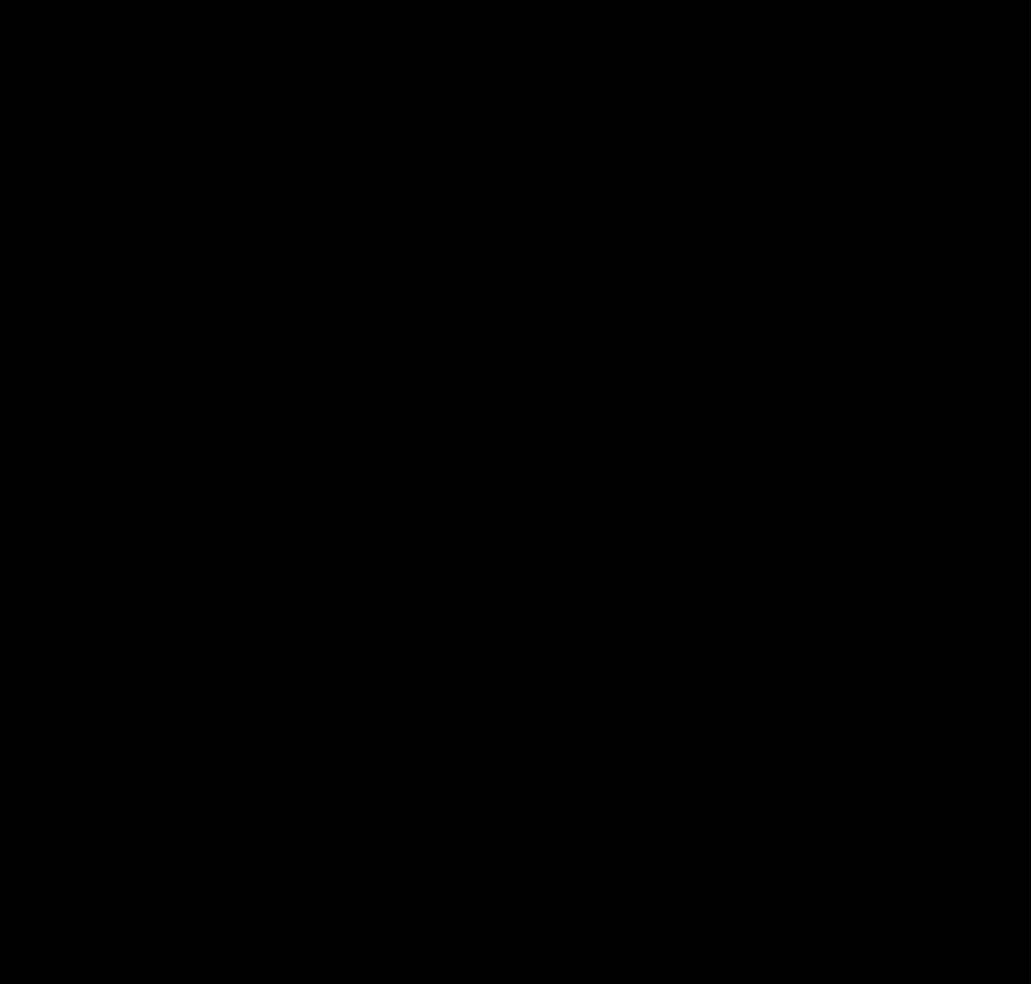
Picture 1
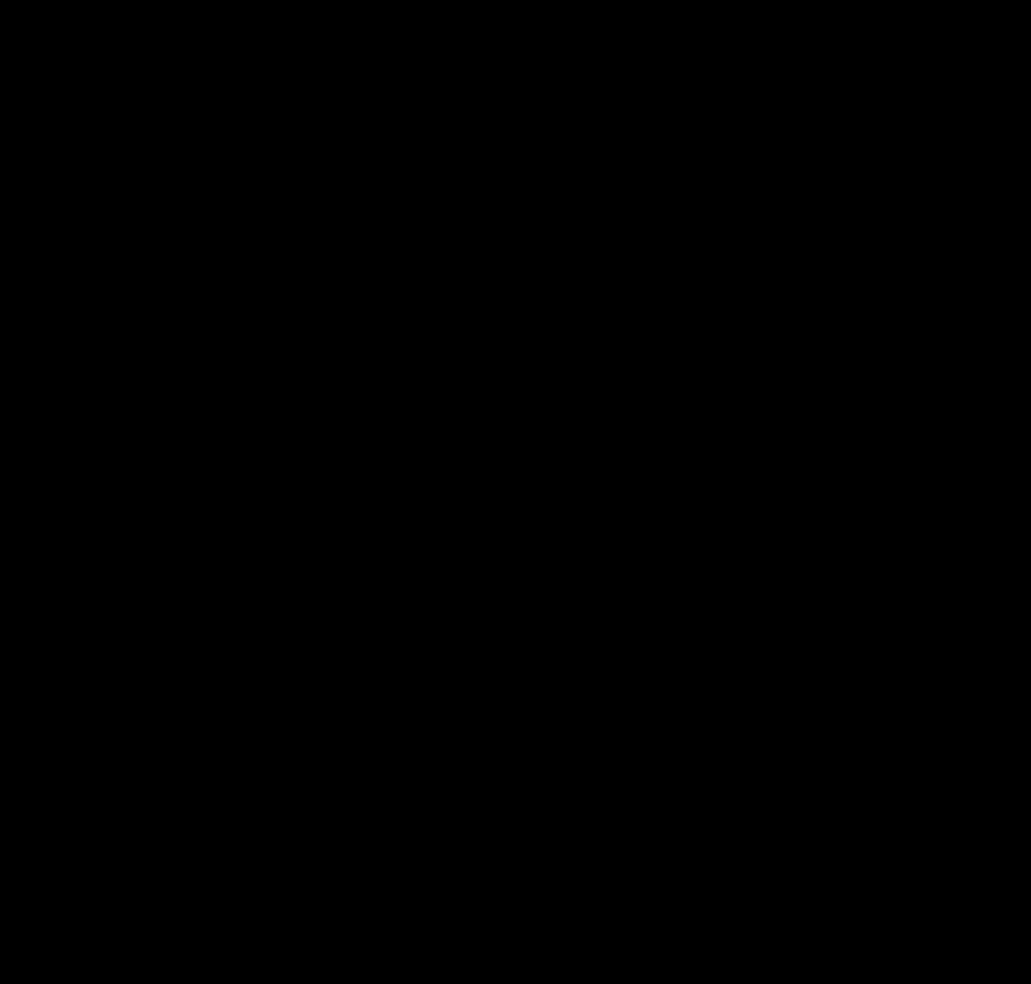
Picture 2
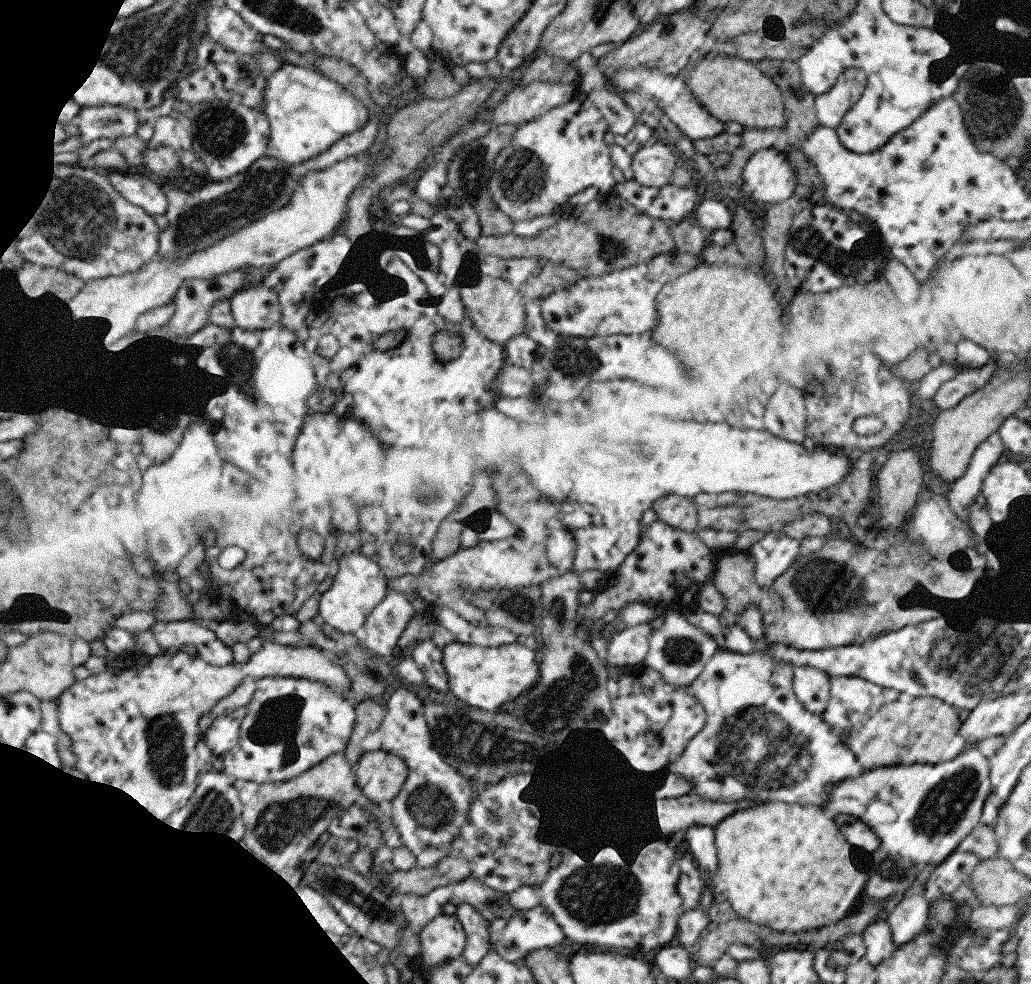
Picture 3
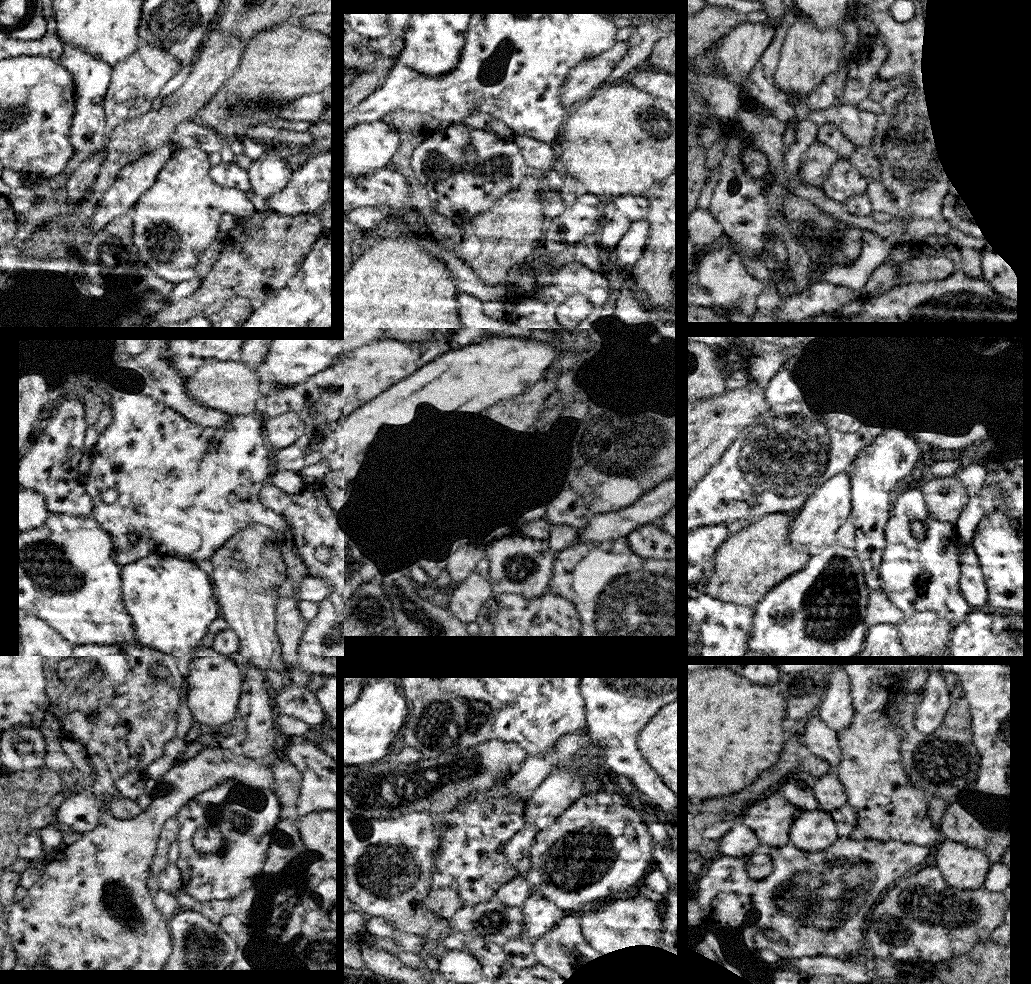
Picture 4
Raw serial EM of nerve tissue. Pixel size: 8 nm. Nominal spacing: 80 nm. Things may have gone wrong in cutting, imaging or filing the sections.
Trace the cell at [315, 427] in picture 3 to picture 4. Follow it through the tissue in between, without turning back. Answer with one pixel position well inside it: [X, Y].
[173, 604]

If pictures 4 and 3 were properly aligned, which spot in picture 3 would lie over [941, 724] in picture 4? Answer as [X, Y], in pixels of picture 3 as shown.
[990, 973]

